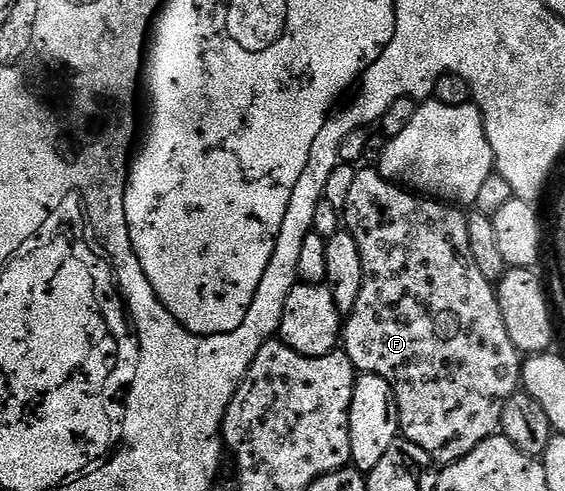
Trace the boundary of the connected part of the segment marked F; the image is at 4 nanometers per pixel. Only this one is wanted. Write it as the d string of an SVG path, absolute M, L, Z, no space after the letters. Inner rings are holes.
M375 166L357 170L354 186L346 196L346 205L342 208L343 226L358 241L358 253L362 253L362 269L364 270L364 288L358 293L358 305L343 320L342 350L350 357L357 372L365 375L378 375L390 381L396 394L396 404L400 414L400 435L409 439L418 449L426 449L437 465L457 463L466 453L470 453L482 441L500 430L502 409L511 395L515 395L522 383L522 353L510 341L510 333L506 329L506 321L502 317L500 302L496 296L496 287L482 277L482 269L478 269L478 261L472 256L470 233L468 232L468 215L459 206L449 205L431 197L421 197L393 180L385 179Z

